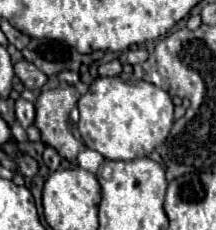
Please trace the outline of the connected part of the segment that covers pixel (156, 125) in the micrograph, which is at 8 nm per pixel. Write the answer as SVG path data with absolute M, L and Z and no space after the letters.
M96 78L90 90L78 100L80 120L78 130L82 142L86 138L86 148L100 152L108 160L134 160L150 156L158 144L162 144L174 124L174 104L172 98L158 86L148 82L124 82L122 78Z

